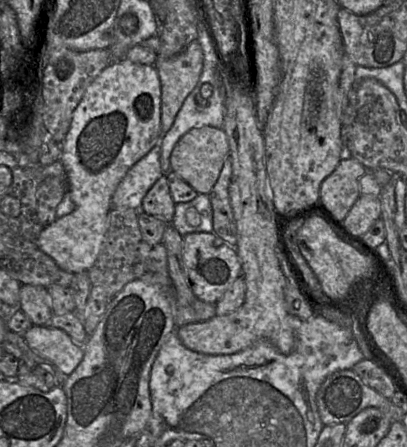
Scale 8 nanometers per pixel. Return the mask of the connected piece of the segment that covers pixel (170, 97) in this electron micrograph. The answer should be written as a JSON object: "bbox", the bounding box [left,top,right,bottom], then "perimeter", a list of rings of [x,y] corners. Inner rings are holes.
{"bbox":[155,42,203,146],"perimeter":[[[191,42],[180,53],[155,64],[161,83],[161,132],[156,146],[172,127],[186,97],[198,84],[203,53],[198,42]]]}

